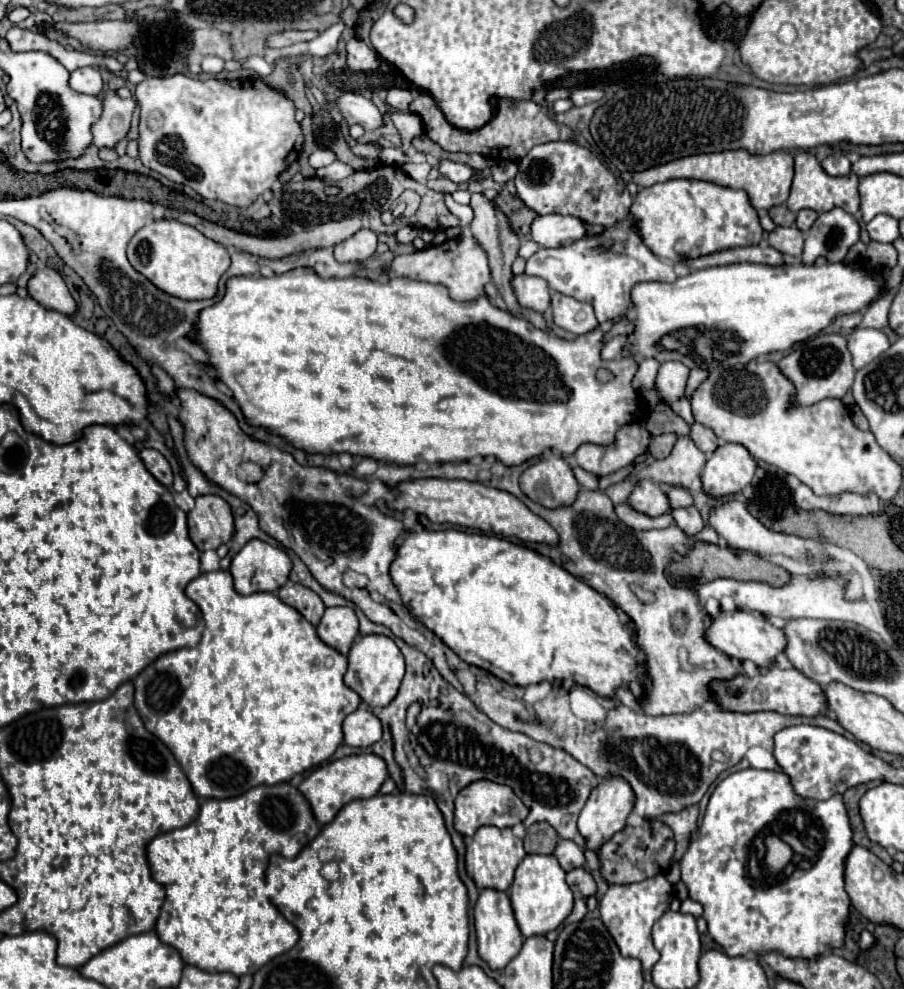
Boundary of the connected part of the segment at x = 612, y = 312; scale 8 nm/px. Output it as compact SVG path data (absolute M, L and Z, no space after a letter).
M630 218L622 222L622 230L618 234L612 234L612 242L602 242L598 248L588 248L588 238L584 238L564 248L546 248L536 252L526 260L526 274L544 278L548 286L560 294L592 304L598 322L620 318L632 310L630 292L634 284L648 280L674 282L678 278L670 260L654 256L642 244Z

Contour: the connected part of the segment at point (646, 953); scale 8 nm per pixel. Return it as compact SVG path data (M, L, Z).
M656 874L640 884L612 884L604 898L600 900L600 918L608 932L612 934L622 956L630 956L642 962L644 970L650 970L658 962L658 952L654 948L650 930L652 924L670 908L674 888L664 874Z

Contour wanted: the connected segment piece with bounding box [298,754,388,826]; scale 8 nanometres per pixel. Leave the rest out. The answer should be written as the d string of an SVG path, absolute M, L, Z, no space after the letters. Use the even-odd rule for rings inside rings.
M360 754L360 756L346 756L346 758L340 758L340 760L334 760L334 762L328 762L324 766L318 766L316 770L312 770L298 786L298 790L304 794L304 798L308 800L312 812L314 812L314 818L318 820L318 824L328 824L336 812L356 800L356 798L372 798L382 782L386 780L388 772L386 772L386 764L380 756L376 754Z

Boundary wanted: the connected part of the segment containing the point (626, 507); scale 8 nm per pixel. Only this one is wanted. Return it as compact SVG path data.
M616 504L614 512L628 528L636 528L636 530L666 528L666 526L672 524L672 516L670 514L664 514L664 516L658 516L658 518L650 518L650 516L644 516L640 512L636 512L630 504Z

